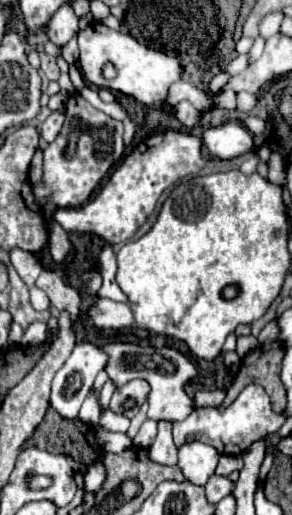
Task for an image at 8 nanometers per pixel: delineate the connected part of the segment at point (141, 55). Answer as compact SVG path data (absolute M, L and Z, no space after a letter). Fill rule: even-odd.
M90 23L84 31L78 33L78 45L80 45L80 59L78 65L84 73L84 79L100 89L110 89L124 93L144 105L160 105L166 101L168 87L180 79L180 63L174 57L168 57L162 51L148 49L140 45L134 37L124 35L120 31L112 31L102 23ZM106 63L112 63L116 69L114 79L104 79L102 67Z

